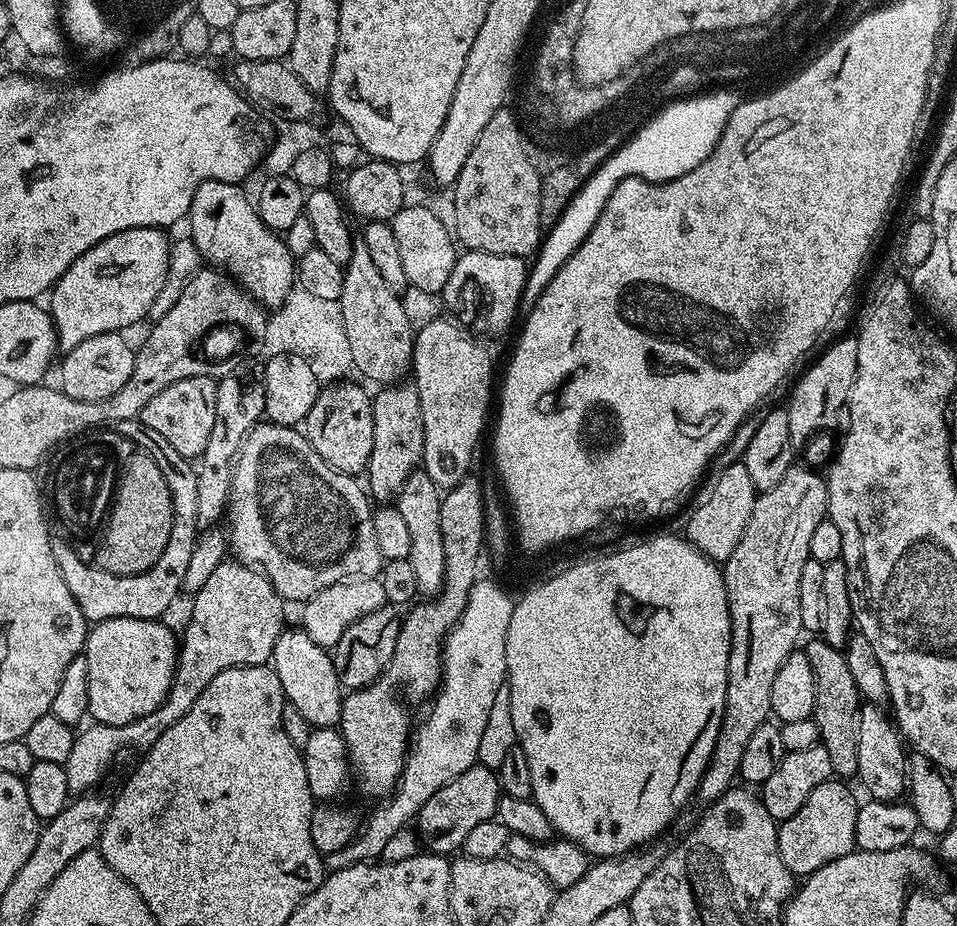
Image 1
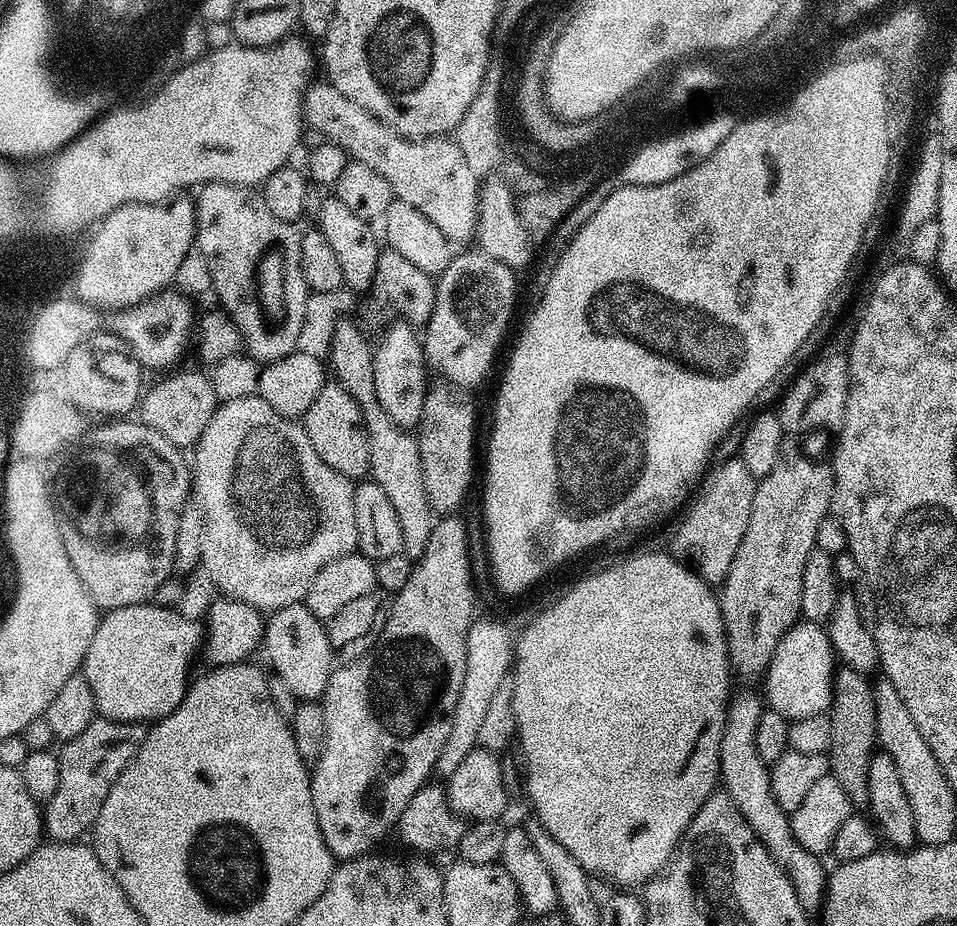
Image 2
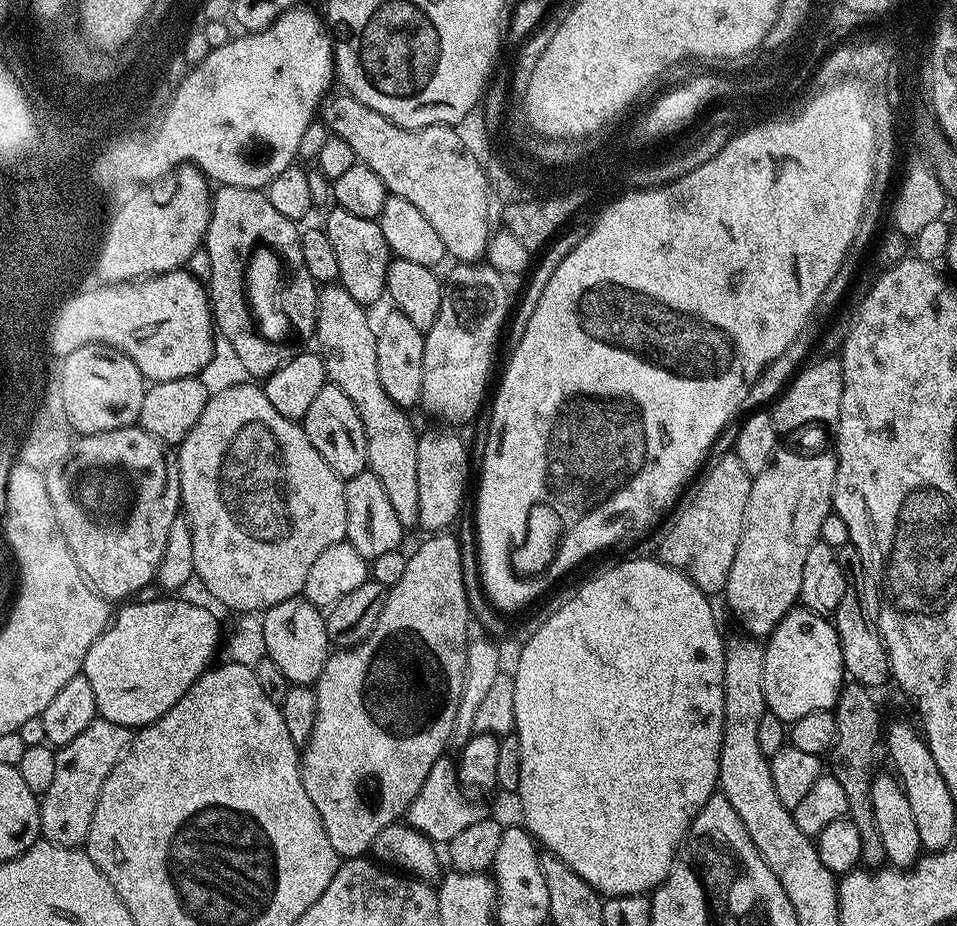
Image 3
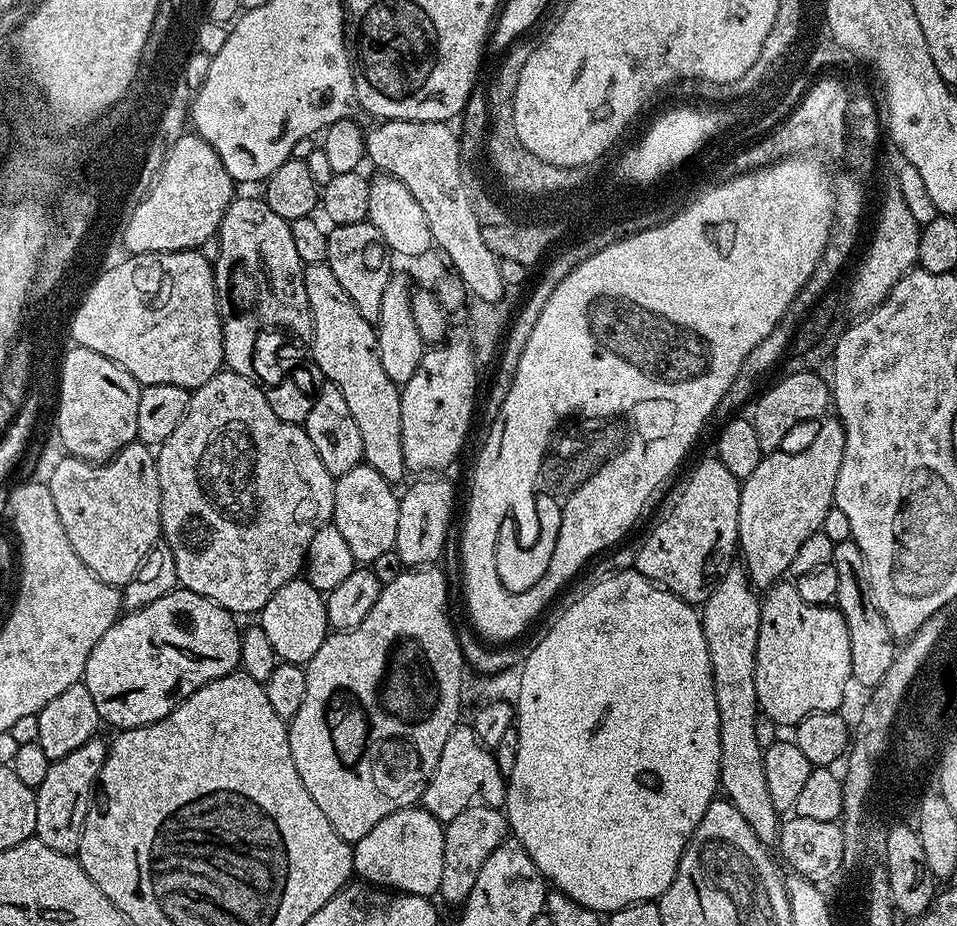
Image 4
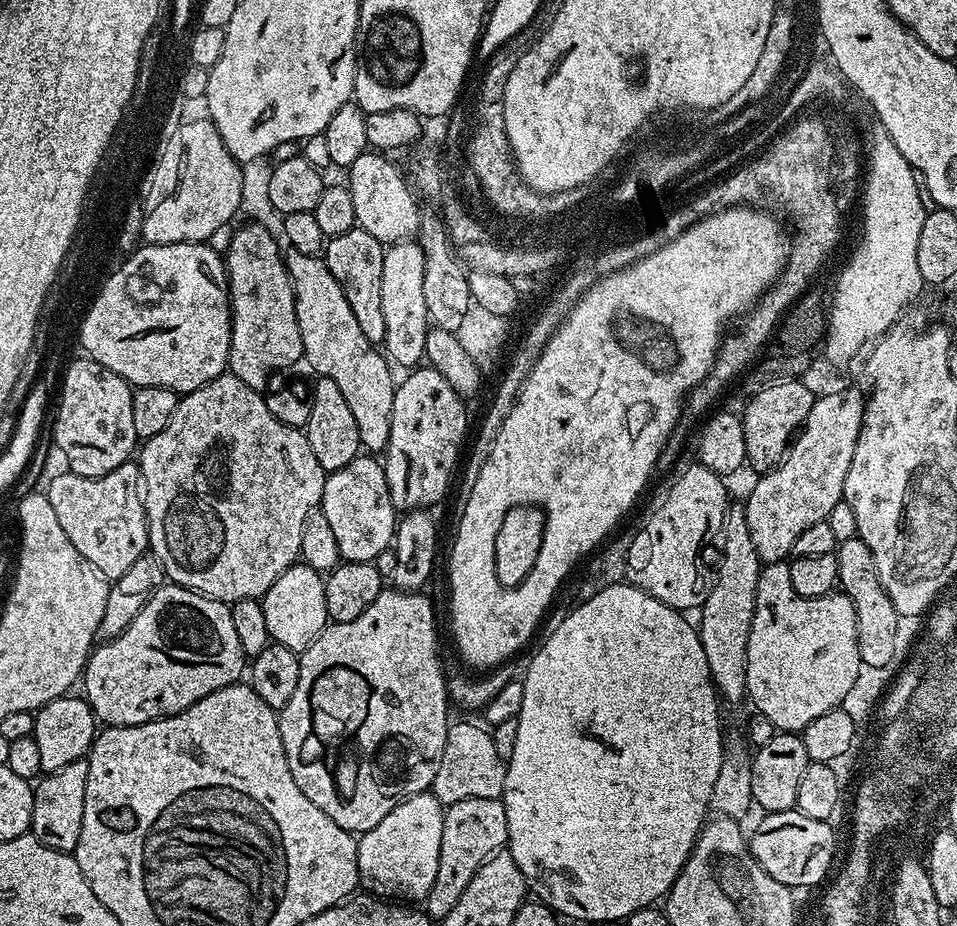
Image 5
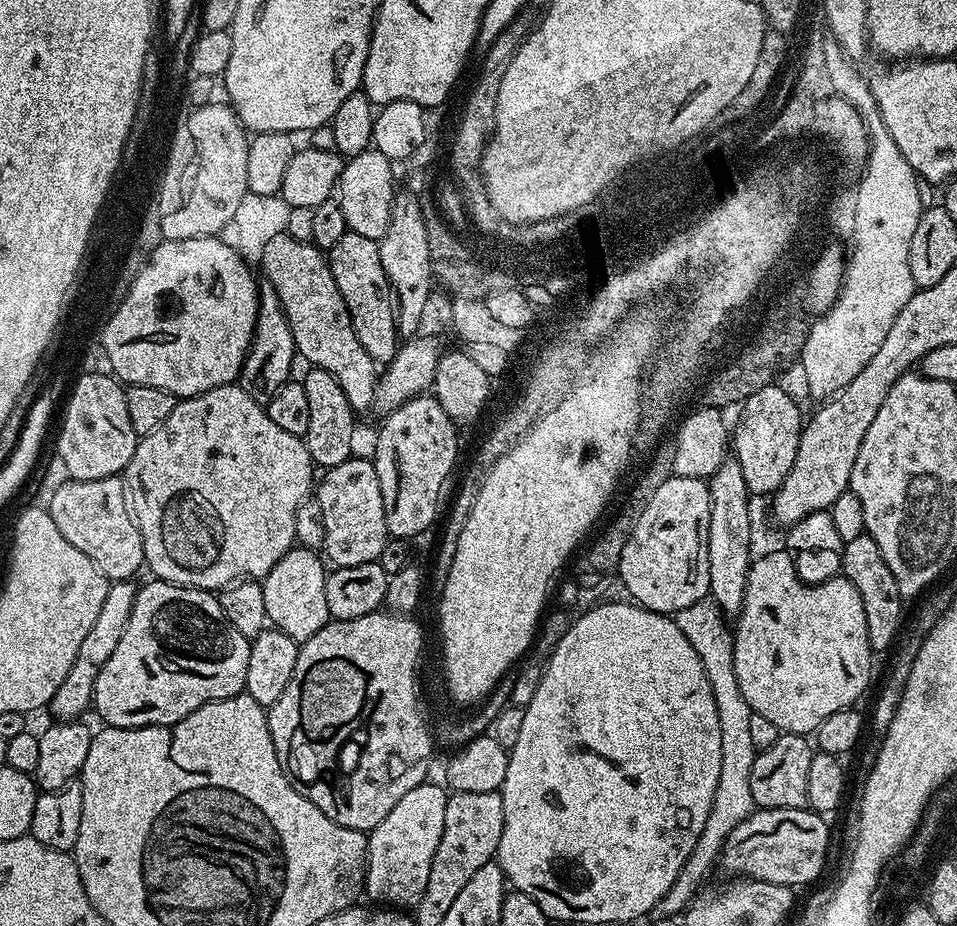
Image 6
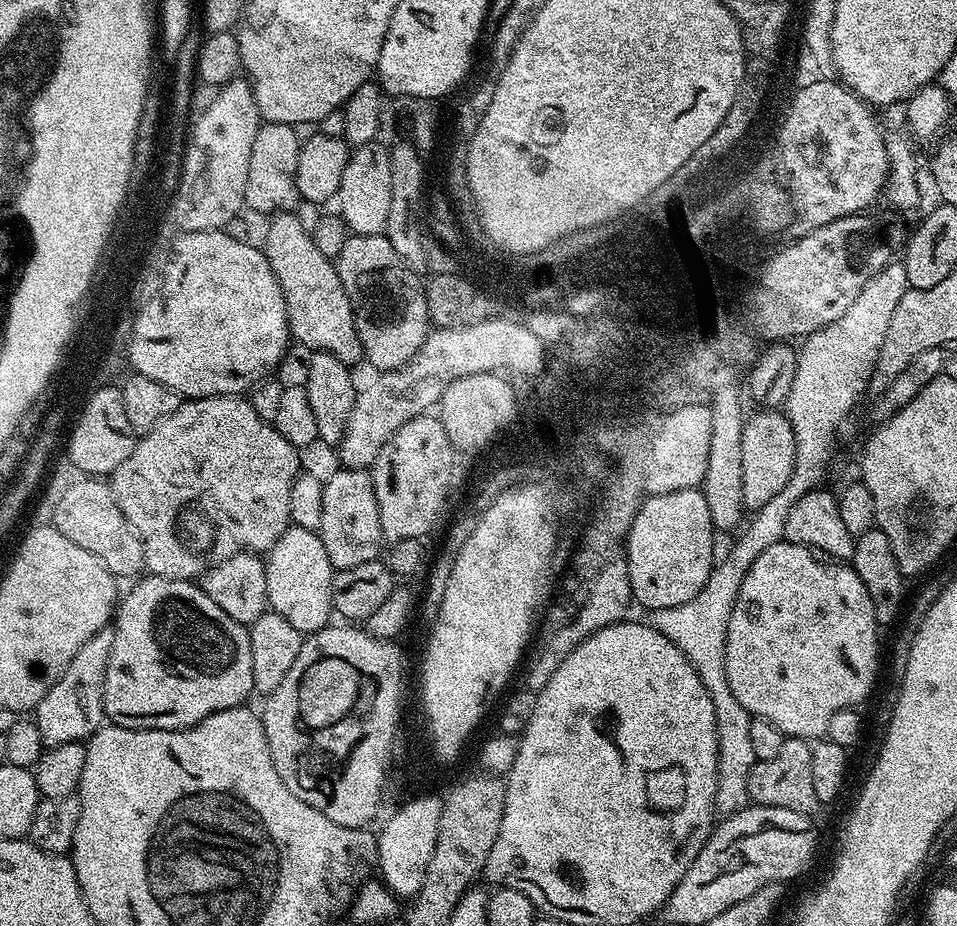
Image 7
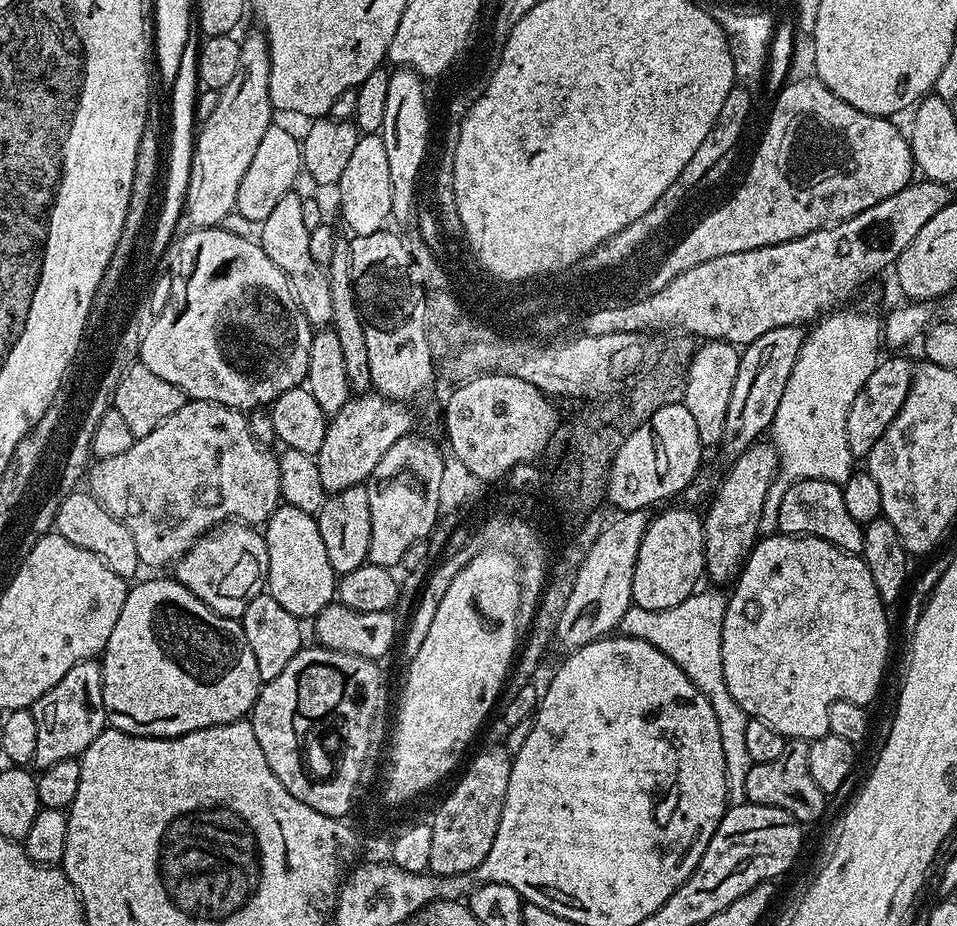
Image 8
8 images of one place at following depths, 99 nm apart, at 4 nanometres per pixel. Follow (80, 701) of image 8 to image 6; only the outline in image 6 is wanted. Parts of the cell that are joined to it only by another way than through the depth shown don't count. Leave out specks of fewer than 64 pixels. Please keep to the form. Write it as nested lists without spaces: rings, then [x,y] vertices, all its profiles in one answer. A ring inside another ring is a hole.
[[[135,579],[113,580],[106,590],[106,598],[102,602],[102,610],[98,610],[98,618],[94,626],[86,633],[86,639],[82,646],[78,646],[78,655],[74,657],[74,666],[70,666],[70,674],[62,686],[54,693],[50,705],[50,712],[53,712],[57,721],[80,720],[83,712],[93,707],[94,686],[98,674],[102,674],[102,666],[106,666],[106,658],[114,654],[114,646],[118,646],[122,633],[126,631],[126,622],[130,622],[130,610],[134,608],[134,598],[138,591],[138,584]]]

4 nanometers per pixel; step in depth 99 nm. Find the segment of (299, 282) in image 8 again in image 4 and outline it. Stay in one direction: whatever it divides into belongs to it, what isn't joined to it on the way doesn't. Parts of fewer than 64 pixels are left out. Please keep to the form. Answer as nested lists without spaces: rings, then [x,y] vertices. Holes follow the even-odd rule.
[[[328,263],[307,265],[304,281],[312,315],[311,363],[327,383],[342,390],[342,398],[346,398],[346,406],[350,406],[350,415],[358,422],[358,434],[362,434],[363,463],[378,470],[389,484],[399,485],[399,480],[408,472],[402,450],[400,388],[386,378],[386,370],[382,370],[373,321],[358,314],[358,306],[350,302],[350,294],[342,290]]]

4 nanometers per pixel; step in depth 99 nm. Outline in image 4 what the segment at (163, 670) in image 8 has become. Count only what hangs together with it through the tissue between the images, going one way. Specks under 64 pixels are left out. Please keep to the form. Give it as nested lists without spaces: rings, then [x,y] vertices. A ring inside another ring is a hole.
[[[177,587],[176,591],[166,594],[162,598],[158,598],[158,602],[150,602],[146,607],[140,608],[136,612],[121,615],[116,624],[110,626],[110,630],[106,630],[106,634],[102,634],[102,638],[98,638],[94,650],[90,650],[90,658],[86,662],[82,677],[82,682],[86,686],[86,690],[90,690],[90,698],[94,698],[94,706],[98,706],[98,714],[100,715],[101,721],[105,725],[113,724],[113,729],[116,730],[141,728],[147,724],[153,724],[162,718],[166,718],[190,694],[194,694],[194,690],[198,690],[210,682],[214,682],[226,674],[237,671],[240,668],[241,633],[238,631],[238,628],[236,632],[236,624],[232,620],[235,620],[233,613],[228,612],[222,606],[218,606],[210,598],[199,596],[191,592],[189,588],[182,587]]]

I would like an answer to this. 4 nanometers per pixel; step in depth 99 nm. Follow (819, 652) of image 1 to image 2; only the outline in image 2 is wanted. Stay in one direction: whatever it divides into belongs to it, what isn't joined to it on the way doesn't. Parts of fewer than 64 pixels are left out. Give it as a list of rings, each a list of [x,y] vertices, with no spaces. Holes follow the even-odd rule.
[[[841,667],[833,677],[831,706],[827,712],[831,745],[826,753],[829,775],[841,783],[855,807],[868,802],[869,758],[876,748],[876,707],[868,678],[852,668]]]

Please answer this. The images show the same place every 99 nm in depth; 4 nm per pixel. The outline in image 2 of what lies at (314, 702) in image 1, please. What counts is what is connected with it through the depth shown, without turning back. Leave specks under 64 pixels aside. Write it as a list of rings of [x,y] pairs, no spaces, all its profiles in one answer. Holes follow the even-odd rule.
[[[304,603],[279,608],[267,617],[262,652],[276,667],[275,679],[281,680],[300,702],[316,702],[324,695],[324,686],[332,677],[334,649],[326,635],[325,625],[310,614]]]

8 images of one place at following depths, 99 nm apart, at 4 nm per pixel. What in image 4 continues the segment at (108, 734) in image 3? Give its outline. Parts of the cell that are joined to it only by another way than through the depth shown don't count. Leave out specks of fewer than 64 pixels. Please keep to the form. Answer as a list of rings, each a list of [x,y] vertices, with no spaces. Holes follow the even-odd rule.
[[[93,738],[82,742],[82,746],[66,754],[66,758],[51,761],[42,786],[34,789],[38,806],[35,839],[46,842],[50,850],[58,850],[67,856],[80,851],[86,814],[94,799],[94,789],[100,779],[100,771],[108,757],[109,741],[100,739]]]

